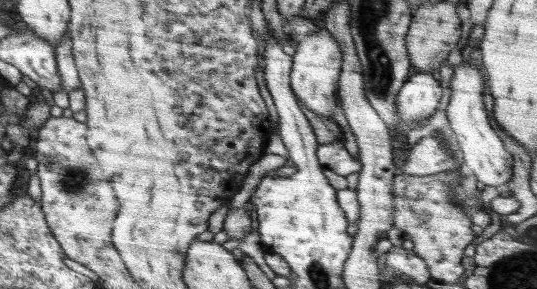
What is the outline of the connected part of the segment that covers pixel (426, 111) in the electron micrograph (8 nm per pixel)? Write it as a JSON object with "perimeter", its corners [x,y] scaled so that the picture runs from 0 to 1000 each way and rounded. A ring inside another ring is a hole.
{"perimeter":[[[769,246],[737,336],[737,388],[745,401],[747,433],[756,433],[762,446],[767,436],[778,439],[782,422],[795,426],[799,405],[810,391],[821,332],[823,298],[803,253]]]}

